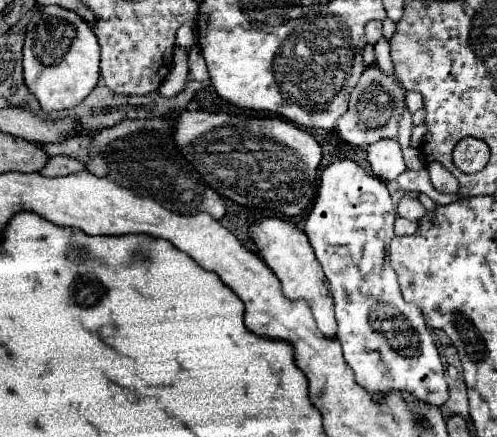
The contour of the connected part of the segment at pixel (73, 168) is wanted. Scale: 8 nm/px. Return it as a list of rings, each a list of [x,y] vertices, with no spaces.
[[[57,155],[51,157],[51,161],[45,165],[45,169],[41,169],[41,175],[45,177],[61,177],[61,175],[71,175],[85,169],[85,165],[81,165],[81,161],[67,157],[67,155]]]

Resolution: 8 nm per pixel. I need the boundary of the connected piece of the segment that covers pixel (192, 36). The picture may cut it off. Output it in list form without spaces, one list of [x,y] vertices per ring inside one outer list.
[[[183,23],[179,29],[177,29],[177,35],[175,35],[175,45],[189,51],[193,45],[197,43],[197,27],[195,23]]]

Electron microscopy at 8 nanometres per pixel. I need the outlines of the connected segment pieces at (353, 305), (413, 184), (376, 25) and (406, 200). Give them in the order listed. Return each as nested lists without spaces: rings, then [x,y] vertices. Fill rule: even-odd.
[[[343,159],[343,161],[335,161],[331,163],[329,167],[325,167],[321,171],[321,185],[319,185],[319,191],[317,191],[317,199],[309,211],[309,217],[305,221],[305,233],[309,237],[309,243],[311,247],[315,249],[315,255],[319,259],[319,263],[323,265],[323,273],[329,281],[329,287],[331,287],[331,293],[333,293],[333,301],[335,301],[335,319],[337,319],[337,339],[341,341],[343,345],[343,355],[345,355],[345,361],[349,363],[349,367],[355,371],[355,379],[357,383],[367,389],[371,395],[387,395],[389,391],[407,391],[411,395],[415,395],[419,401],[423,403],[429,403],[429,405],[435,405],[435,407],[443,407],[443,403],[447,401],[449,397],[449,391],[447,391],[447,381],[445,381],[445,371],[443,371],[443,363],[441,363],[441,357],[439,357],[439,351],[435,347],[435,341],[423,321],[423,313],[417,305],[411,305],[407,303],[403,297],[401,297],[401,289],[399,289],[399,281],[397,281],[397,273],[393,271],[393,267],[389,265],[389,243],[393,239],[393,225],[395,225],[395,219],[397,219],[397,213],[395,213],[395,207],[393,207],[393,201],[391,201],[391,195],[385,187],[383,181],[379,181],[377,177],[371,177],[367,175],[355,161],[351,159]]]
[[[407,169],[403,173],[401,179],[397,179],[399,185],[405,189],[405,191],[413,191],[413,193],[425,193],[427,197],[431,197],[435,203],[441,203],[441,205],[449,205],[449,203],[455,203],[459,201],[461,197],[459,195],[445,195],[445,193],[439,193],[431,181],[429,181],[429,173],[427,169],[417,169],[417,171],[411,171]]]
[[[369,21],[365,27],[365,39],[369,45],[375,45],[381,39],[381,21]]]
[[[405,195],[405,197],[399,201],[399,205],[397,205],[397,213],[399,213],[399,217],[419,221],[419,219],[425,215],[425,207],[421,205],[419,199]]]

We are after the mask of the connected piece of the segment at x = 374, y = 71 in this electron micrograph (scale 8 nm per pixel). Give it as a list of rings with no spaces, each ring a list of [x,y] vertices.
[[[371,65],[363,71],[361,81],[351,93],[347,113],[337,121],[339,137],[357,147],[367,147],[379,139],[393,139],[397,137],[397,121],[405,111],[405,91],[397,85],[395,77],[385,77],[377,65]]]

